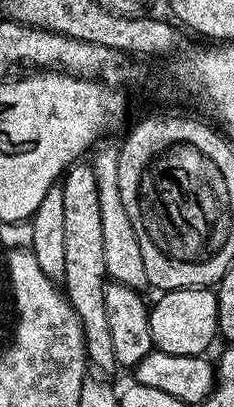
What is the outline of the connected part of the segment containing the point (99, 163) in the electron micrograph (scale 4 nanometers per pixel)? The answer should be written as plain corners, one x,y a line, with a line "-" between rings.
116,146
100,147
92,152
94,155
93,159
91,158
91,166
95,173
95,183
99,185
105,273
114,283
145,289
149,287
149,282
147,268
143,266
143,252
139,249
139,237
135,237
135,225
131,225
131,217
127,214
127,208
123,205
123,196
119,193
119,150

